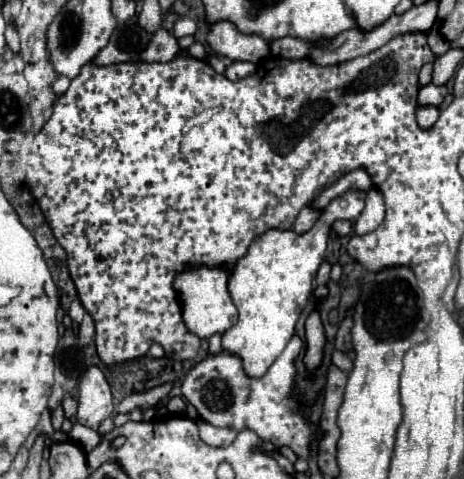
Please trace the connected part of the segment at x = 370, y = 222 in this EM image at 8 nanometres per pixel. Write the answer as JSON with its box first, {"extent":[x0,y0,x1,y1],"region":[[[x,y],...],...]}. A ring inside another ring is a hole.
{"extent":[355,188,385,234],"region":[[[371,188],[365,196],[365,208],[361,212],[361,216],[355,222],[355,234],[367,234],[373,232],[385,218],[385,202],[379,190]]]}

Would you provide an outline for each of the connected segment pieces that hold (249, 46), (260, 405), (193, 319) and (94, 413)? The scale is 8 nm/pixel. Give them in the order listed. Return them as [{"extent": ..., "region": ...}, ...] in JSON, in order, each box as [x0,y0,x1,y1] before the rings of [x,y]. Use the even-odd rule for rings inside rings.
[{"extent":[207,20,269,62],"region":[[[219,20],[209,24],[207,44],[213,48],[215,54],[227,56],[231,60],[247,60],[247,62],[261,62],[269,56],[269,44],[255,34],[241,34],[231,22]]]},{"extent":[181,334,321,460],"region":[[[295,334],[281,356],[261,378],[247,376],[239,356],[233,356],[229,352],[209,356],[193,366],[185,376],[181,386],[183,398],[187,398],[197,408],[199,416],[213,426],[233,428],[235,432],[241,432],[245,428],[253,430],[263,440],[275,446],[289,446],[297,454],[297,458],[309,460],[309,446],[315,436],[321,436],[321,430],[319,426],[313,426],[309,422],[305,406],[301,406],[293,394],[297,374],[295,360],[301,348],[303,340]]]},{"extent":[175,268,237,338],"region":[[[191,268],[177,276],[175,290],[183,304],[183,322],[199,338],[209,338],[213,334],[223,334],[237,320],[237,308],[227,292],[227,270],[225,268]]]},{"extent":[77,366,113,430],"region":[[[91,366],[79,382],[79,408],[77,422],[97,430],[99,424],[113,414],[111,388],[97,366]]]}]

